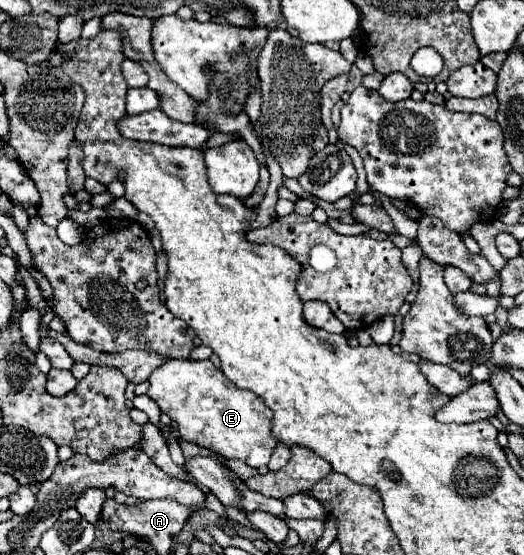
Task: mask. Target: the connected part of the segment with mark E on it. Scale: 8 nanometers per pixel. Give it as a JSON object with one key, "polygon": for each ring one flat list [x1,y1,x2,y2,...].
{"polygon":[[170,359,152,371,148,383,148,397,172,419,182,441,206,447,230,459,240,459,256,469,268,465,278,443,272,435,272,411,258,395,230,383,212,361]]}

